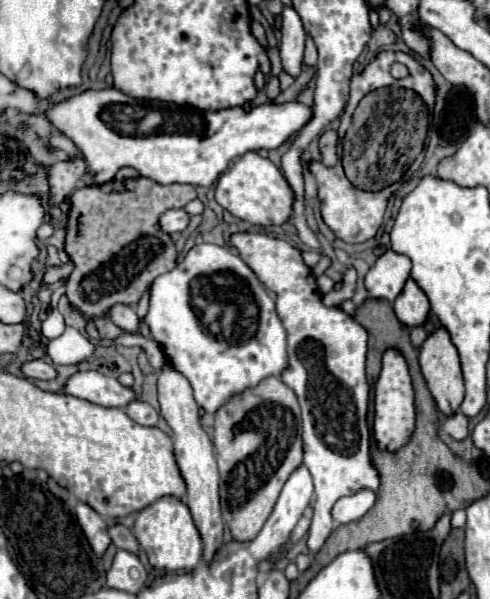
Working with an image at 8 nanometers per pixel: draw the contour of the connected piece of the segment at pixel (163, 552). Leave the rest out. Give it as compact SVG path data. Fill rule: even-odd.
M164 496L138 512L132 528L140 546L148 554L148 562L158 570L192 570L202 562L204 542L192 520L188 506L176 496Z

